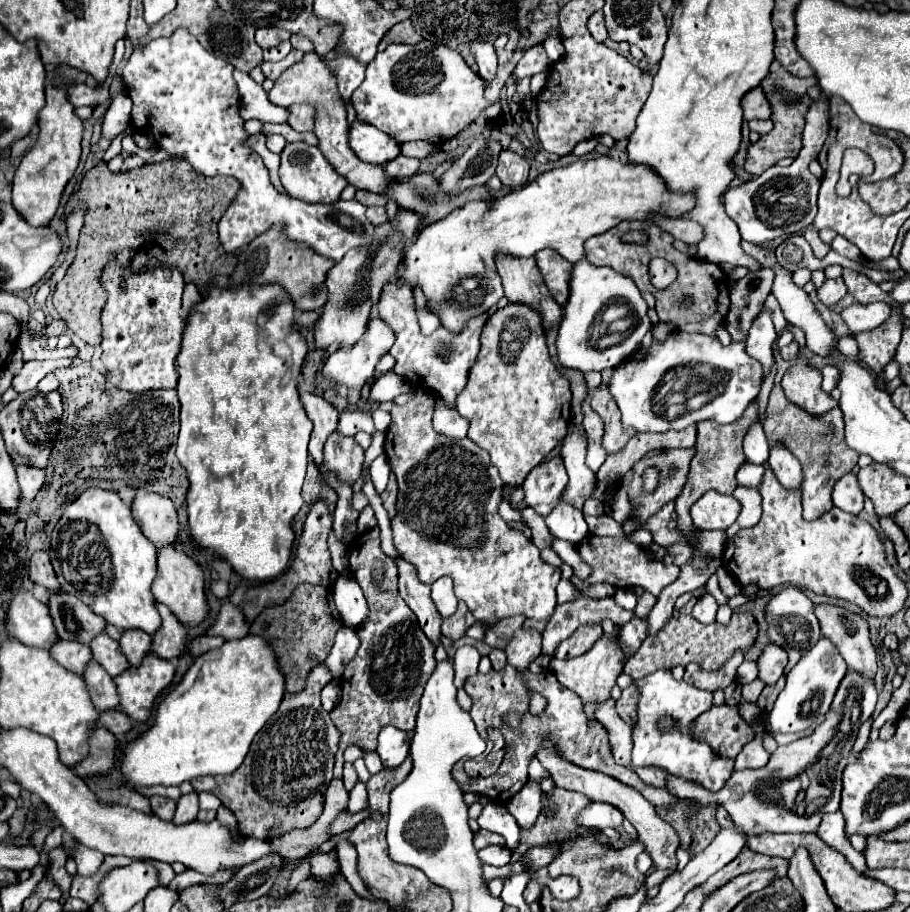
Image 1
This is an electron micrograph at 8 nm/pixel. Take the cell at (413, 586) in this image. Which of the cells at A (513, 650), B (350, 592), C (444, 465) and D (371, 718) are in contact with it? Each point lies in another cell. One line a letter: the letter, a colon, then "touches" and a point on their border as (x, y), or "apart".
A: apart
B: apart
C: touches (415, 567)
D: touches (409, 606)

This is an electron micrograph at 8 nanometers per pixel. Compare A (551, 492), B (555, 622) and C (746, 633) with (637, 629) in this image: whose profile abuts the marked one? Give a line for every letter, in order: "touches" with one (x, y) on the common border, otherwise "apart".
A: apart
B: touches (625, 622)
C: touches (638, 649)

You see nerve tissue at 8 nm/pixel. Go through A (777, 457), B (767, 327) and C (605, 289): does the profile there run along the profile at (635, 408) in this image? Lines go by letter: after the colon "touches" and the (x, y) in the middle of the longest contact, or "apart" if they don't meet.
A: apart
B: touches (754, 357)
C: touches (629, 356)

